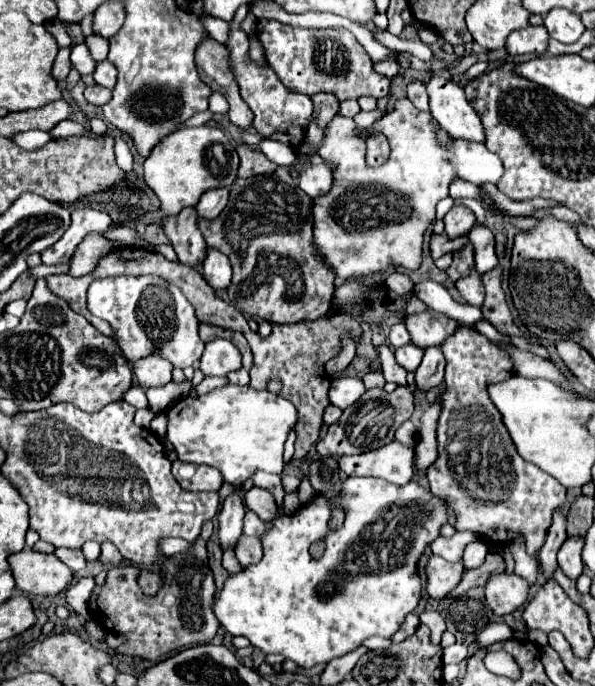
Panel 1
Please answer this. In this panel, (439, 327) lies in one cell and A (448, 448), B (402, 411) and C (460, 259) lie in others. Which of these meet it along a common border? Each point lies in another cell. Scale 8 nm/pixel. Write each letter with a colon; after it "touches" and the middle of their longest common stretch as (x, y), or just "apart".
A: touches (449, 334)
B: apart
C: apart

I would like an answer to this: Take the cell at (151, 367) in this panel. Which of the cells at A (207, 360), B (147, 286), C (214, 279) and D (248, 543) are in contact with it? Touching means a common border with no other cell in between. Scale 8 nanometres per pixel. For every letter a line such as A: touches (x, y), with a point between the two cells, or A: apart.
A: apart
B: touches (156, 354)
C: apart
D: apart

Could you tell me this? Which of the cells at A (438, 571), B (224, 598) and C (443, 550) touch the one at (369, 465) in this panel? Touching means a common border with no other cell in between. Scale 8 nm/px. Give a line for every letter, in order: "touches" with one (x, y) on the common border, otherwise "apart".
A: apart
B: touches (379, 478)
C: apart

